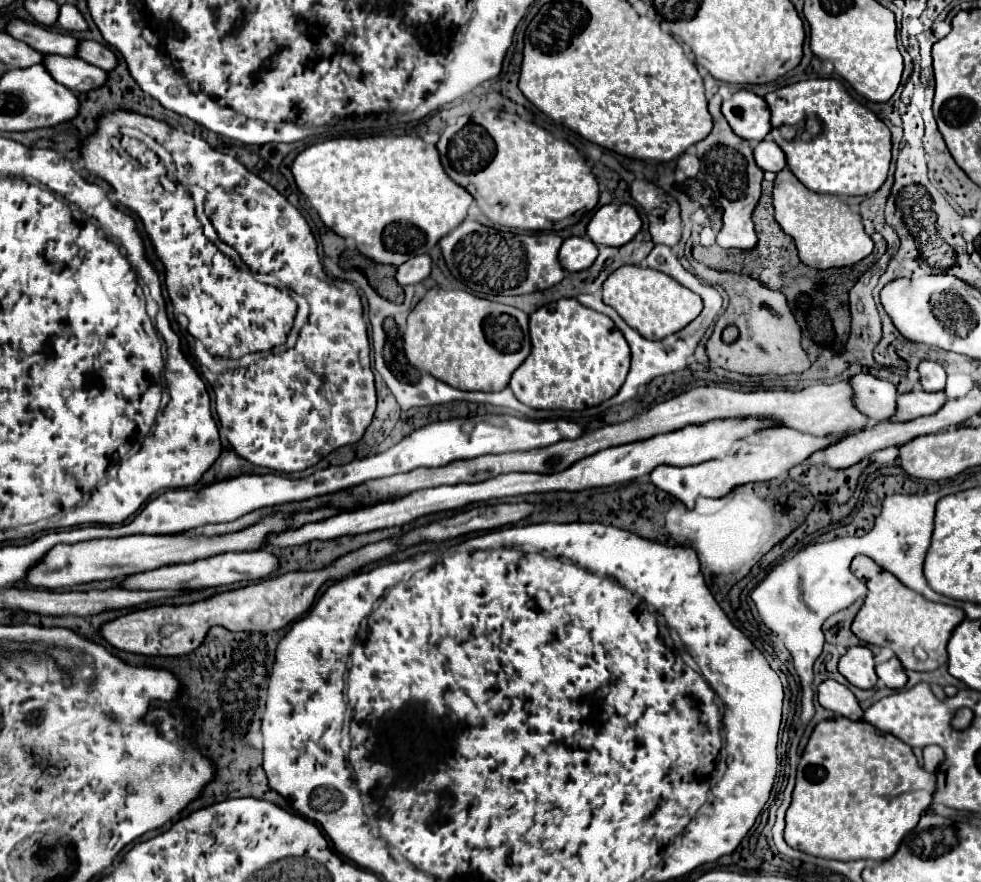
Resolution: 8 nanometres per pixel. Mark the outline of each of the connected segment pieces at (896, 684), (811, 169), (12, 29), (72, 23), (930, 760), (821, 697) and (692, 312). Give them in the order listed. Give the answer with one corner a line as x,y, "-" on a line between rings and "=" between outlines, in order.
895,656
883,664
877,664
877,676
885,682
887,688
903,688
907,682
905,668
901,666
901,662
=
815,78
783,86
765,96
771,110
771,138
781,146
787,156
791,172
813,192
835,196
867,196
877,192
889,170
891,162
891,132
867,106
861,106
845,86
835,78
=
11,18
5,24
5,32
15,40
25,42
37,52
43,54
61,54
61,56
75,56
77,54
77,40
69,34
55,32
41,24
31,24
21,18
=
63,4
59,8
59,16
57,16
57,22
63,30
67,32
81,32
81,30
87,30
87,22
85,18
81,16
81,12
73,6
73,4
=
937,745
927,746
923,750
923,767
929,772
936,772
944,760
944,752
=
825,680
819,686
817,700
823,708
833,710
849,720
863,720
863,710
853,692
835,680
=
621,266
603,284
603,302
617,310
617,314
647,340
663,340
679,332
695,320
703,308
701,298
675,282
671,276
645,266

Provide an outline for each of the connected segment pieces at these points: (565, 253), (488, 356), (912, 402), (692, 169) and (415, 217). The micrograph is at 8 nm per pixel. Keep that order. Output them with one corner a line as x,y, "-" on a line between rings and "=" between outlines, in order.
571,236
563,242
563,246
559,250
559,262
561,262
563,270
567,270
567,272
581,272
595,262
597,254
599,252
589,238
=
429,290
421,302
411,310
407,318
407,330
403,334
403,348
407,360
417,368
425,370
437,380
461,388
461,390
483,390
495,392
509,384
511,374
529,356
529,316
513,306
477,298
463,290
=
913,390
909,394
901,394
897,416
893,416
893,422
905,422
919,416
931,416
939,412
939,408
947,402
945,392
923,392
=
685,152
683,156
677,158
677,168
687,176
693,178
699,172
699,157
691,152
=
367,136
333,138
305,148
291,164
301,194
319,212
325,226
343,238
353,238
363,256
379,264
401,266
405,260
429,250
467,216
473,196
449,180
441,168
437,148
417,136

